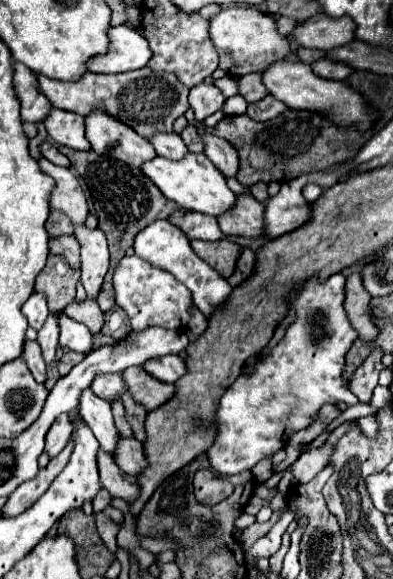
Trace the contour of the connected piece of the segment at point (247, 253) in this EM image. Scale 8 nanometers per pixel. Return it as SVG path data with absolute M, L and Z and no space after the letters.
M243 247L241 249L241 255L237 259L237 265L235 265L235 271L233 275L227 279L233 287L237 283L243 283L251 273L253 273L253 265L255 265L255 253L249 249L249 247Z

